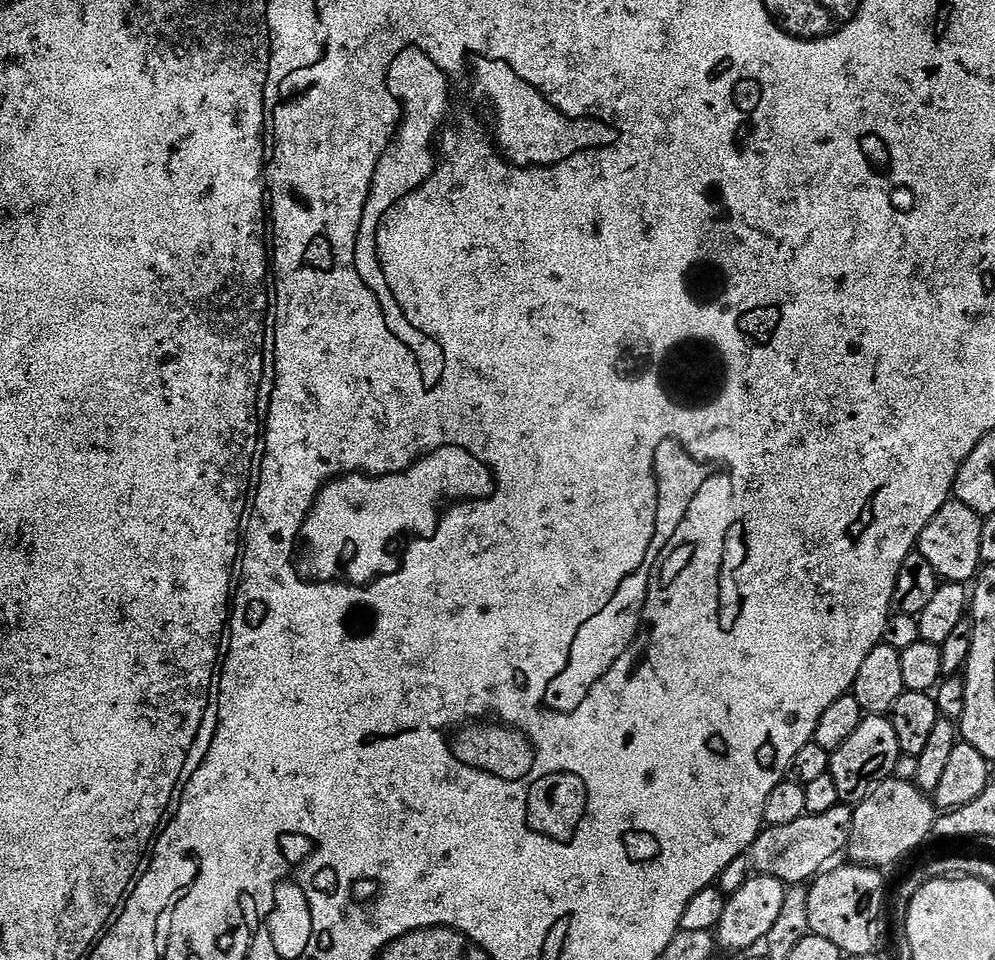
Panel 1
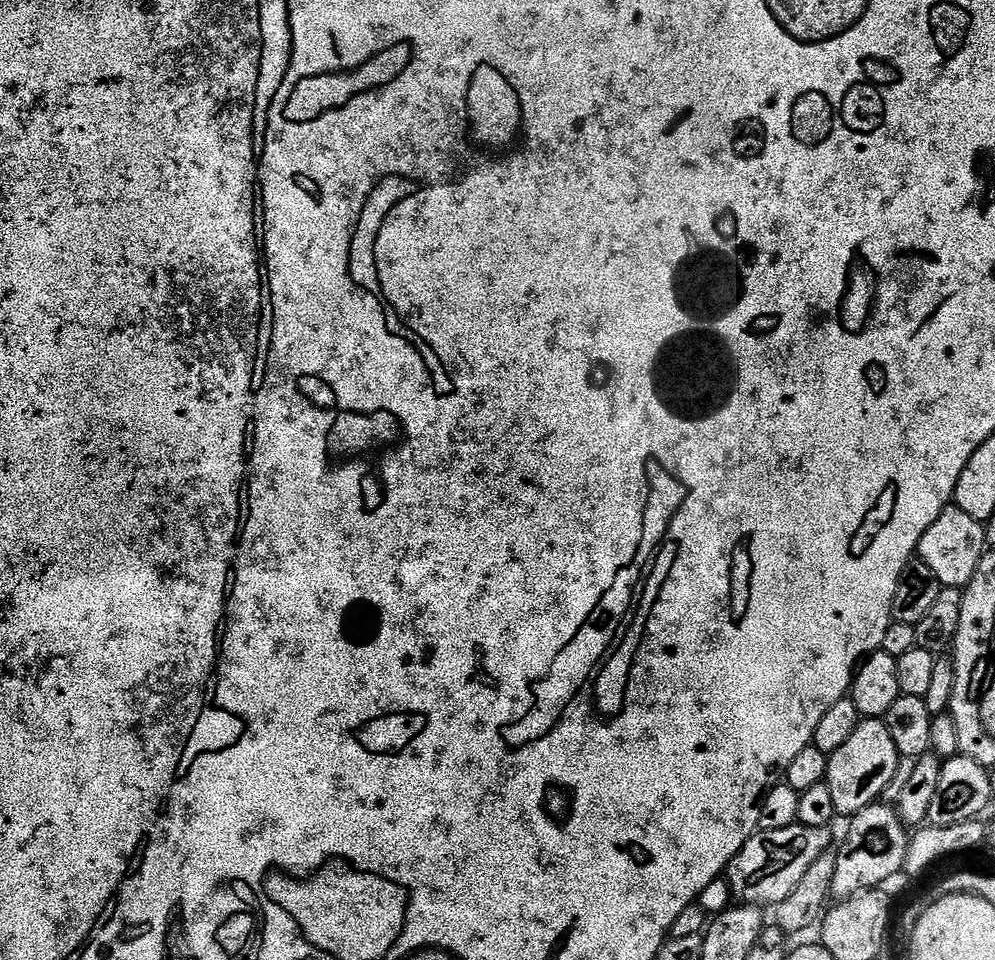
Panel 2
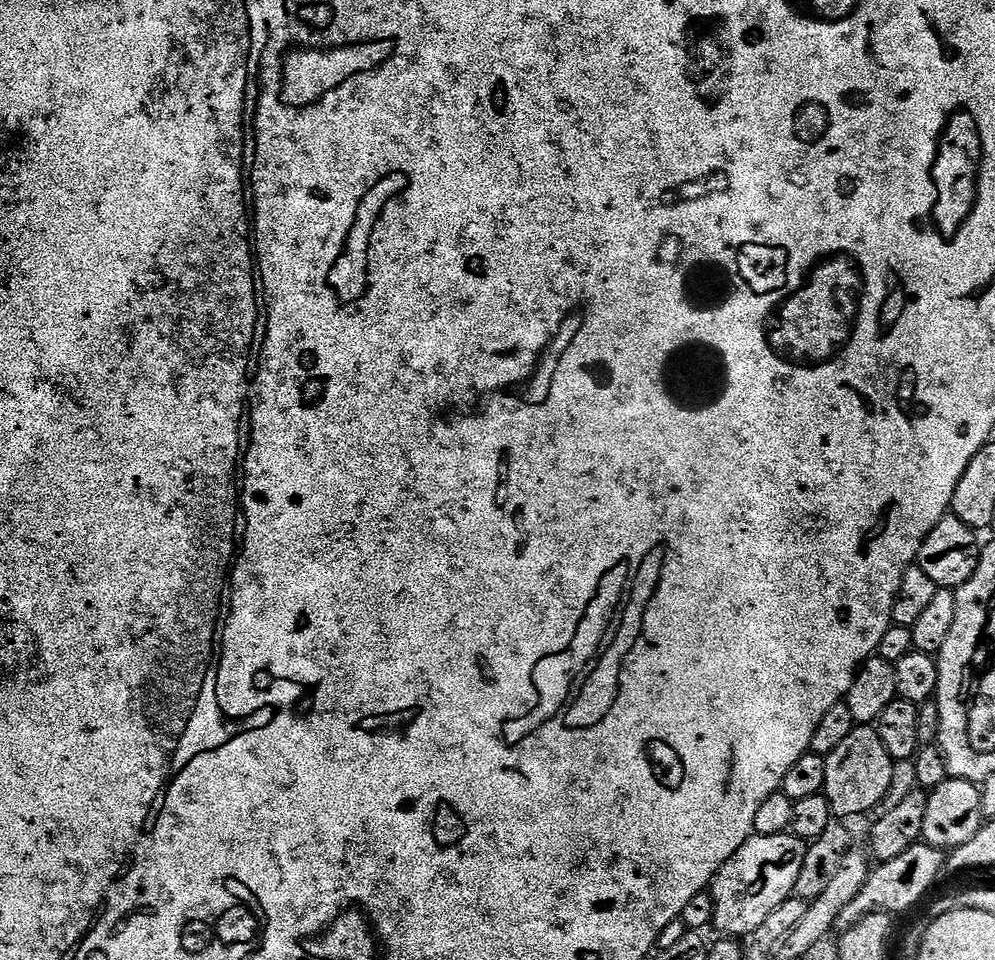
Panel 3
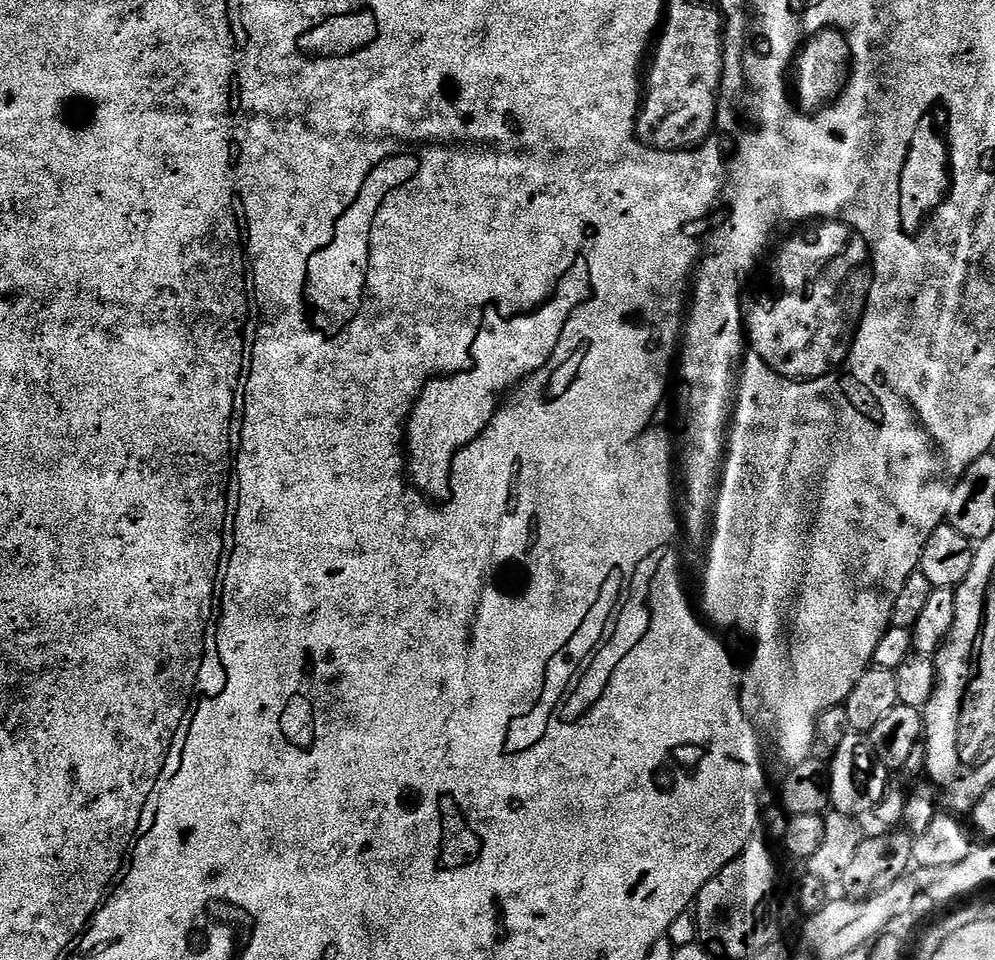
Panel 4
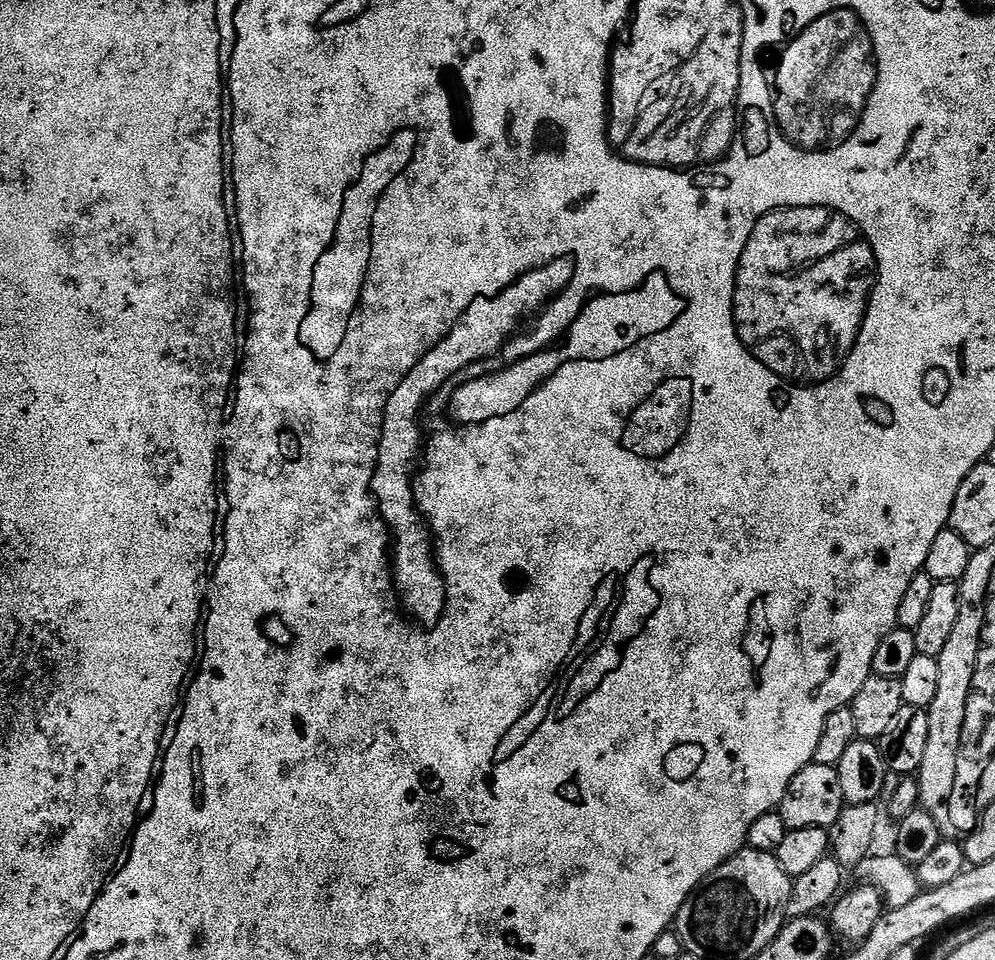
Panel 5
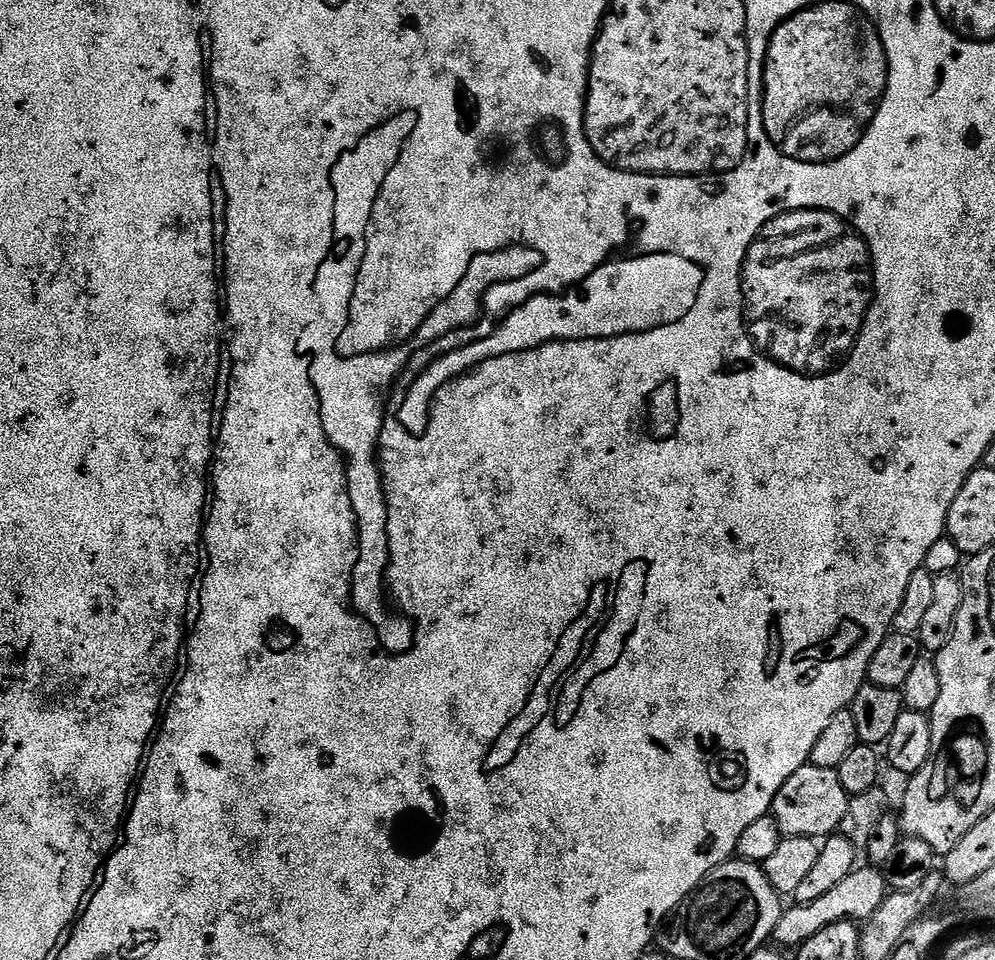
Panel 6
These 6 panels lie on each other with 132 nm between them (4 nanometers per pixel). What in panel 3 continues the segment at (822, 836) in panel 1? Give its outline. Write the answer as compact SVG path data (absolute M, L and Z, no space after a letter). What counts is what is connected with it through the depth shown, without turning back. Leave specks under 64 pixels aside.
M787 831L773 836L753 834L711 882L710 891L714 898L712 928L720 931L719 935L724 938L743 938L758 930L758 925L795 893L807 849L805 841Z

